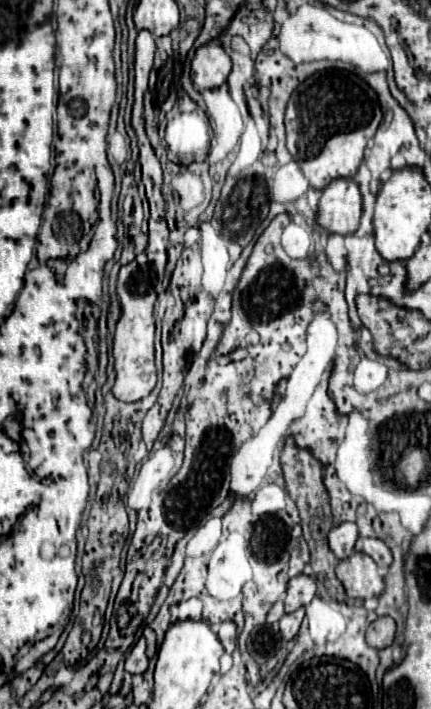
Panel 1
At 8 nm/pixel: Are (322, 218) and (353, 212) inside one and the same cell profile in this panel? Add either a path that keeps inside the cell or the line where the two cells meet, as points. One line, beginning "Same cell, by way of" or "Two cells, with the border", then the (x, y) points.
Same cell, by way of (340, 207)

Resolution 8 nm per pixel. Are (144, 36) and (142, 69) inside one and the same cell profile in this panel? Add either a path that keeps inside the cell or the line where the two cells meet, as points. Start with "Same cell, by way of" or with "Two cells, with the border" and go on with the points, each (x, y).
Same cell, by way of (144, 53)

